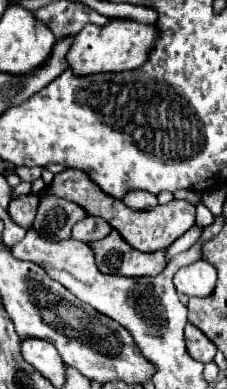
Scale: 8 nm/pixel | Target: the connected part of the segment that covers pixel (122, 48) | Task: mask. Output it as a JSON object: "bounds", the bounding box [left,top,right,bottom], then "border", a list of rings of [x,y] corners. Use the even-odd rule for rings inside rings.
{"bounds":[66,19,158,73],"border":[[[108,19],[106,25],[86,25],[76,37],[74,45],[70,47],[66,59],[70,69],[80,73],[106,73],[106,71],[126,71],[138,69],[150,57],[154,45],[158,41],[158,27],[144,25],[132,19]]]}

